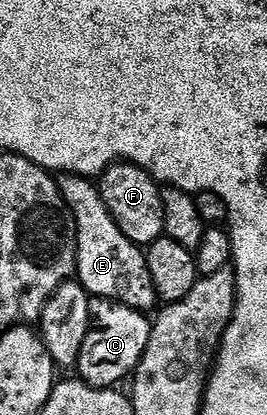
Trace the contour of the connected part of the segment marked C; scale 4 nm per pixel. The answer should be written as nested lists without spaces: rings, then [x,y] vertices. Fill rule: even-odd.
[[[97,297],[91,298],[90,318],[92,326],[78,358],[77,378],[90,387],[117,388],[121,379],[129,380],[138,370],[144,349],[148,349],[151,320],[128,305]]]

